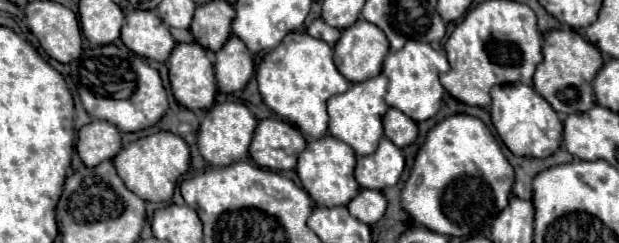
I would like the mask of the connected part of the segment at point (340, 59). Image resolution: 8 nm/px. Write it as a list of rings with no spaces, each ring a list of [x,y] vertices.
[[[356,20],[342,30],[334,46],[334,62],[350,82],[362,82],[382,72],[384,56],[390,52],[386,34],[366,20]]]

